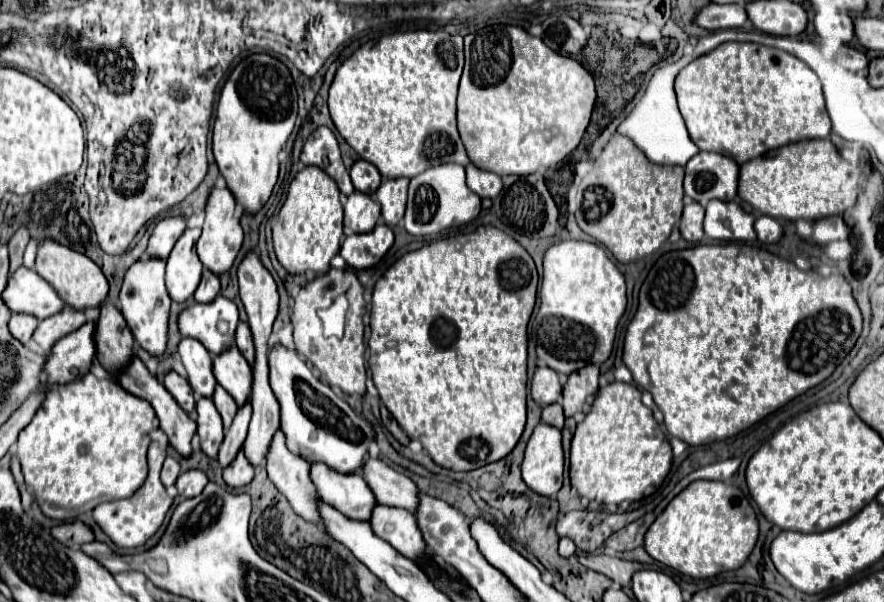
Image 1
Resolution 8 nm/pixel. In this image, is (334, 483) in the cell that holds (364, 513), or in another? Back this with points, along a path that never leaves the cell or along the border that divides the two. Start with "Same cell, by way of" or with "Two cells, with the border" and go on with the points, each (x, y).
Same cell, by way of (356, 514)

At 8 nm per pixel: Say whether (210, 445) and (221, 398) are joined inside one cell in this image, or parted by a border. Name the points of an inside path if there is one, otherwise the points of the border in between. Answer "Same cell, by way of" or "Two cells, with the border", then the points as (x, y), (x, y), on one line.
Two cells, with the border (212, 397), (212, 400), (214, 401), (214, 404), (216, 405), (216, 408), (218, 409), (220, 416), (222, 417), (224, 430)

